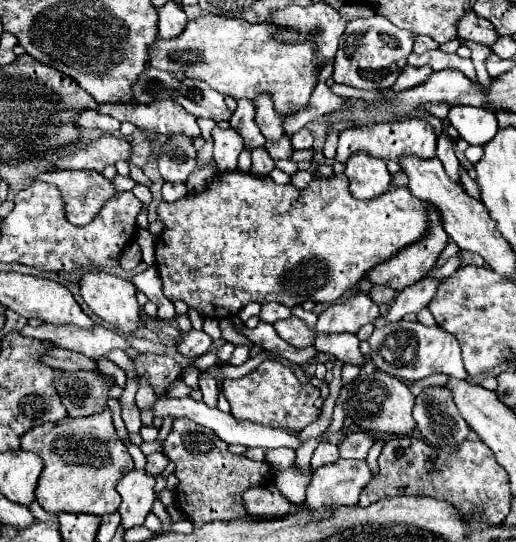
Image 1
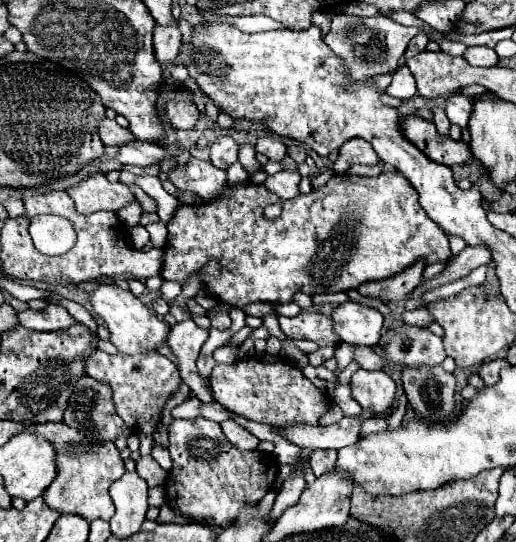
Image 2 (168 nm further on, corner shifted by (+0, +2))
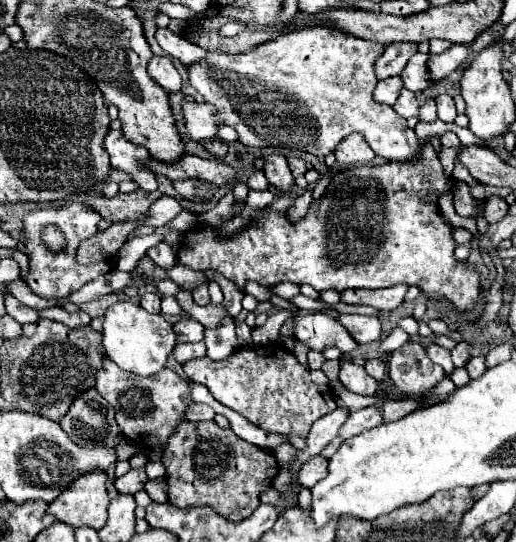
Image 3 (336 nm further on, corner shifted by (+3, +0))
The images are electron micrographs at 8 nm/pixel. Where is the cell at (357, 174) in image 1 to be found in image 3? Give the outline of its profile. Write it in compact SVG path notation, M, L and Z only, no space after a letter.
M361 133L347 135L335 149L335 157L339 163L359 163L367 165L375 159L373 149L367 145L365 137Z

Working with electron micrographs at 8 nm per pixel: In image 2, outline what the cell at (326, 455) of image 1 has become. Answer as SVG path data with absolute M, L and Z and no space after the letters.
M320 449L320 451L314 451L310 455L310 467L312 467L314 475L320 477L320 475L328 473L336 465L336 459L338 459L336 451L332 451L332 449L326 449L326 451Z

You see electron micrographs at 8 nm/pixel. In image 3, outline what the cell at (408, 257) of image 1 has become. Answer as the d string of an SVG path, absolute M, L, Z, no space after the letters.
M395 285L389 289L345 289L341 301L349 305L369 305L377 311L393 311L403 303L407 285Z

